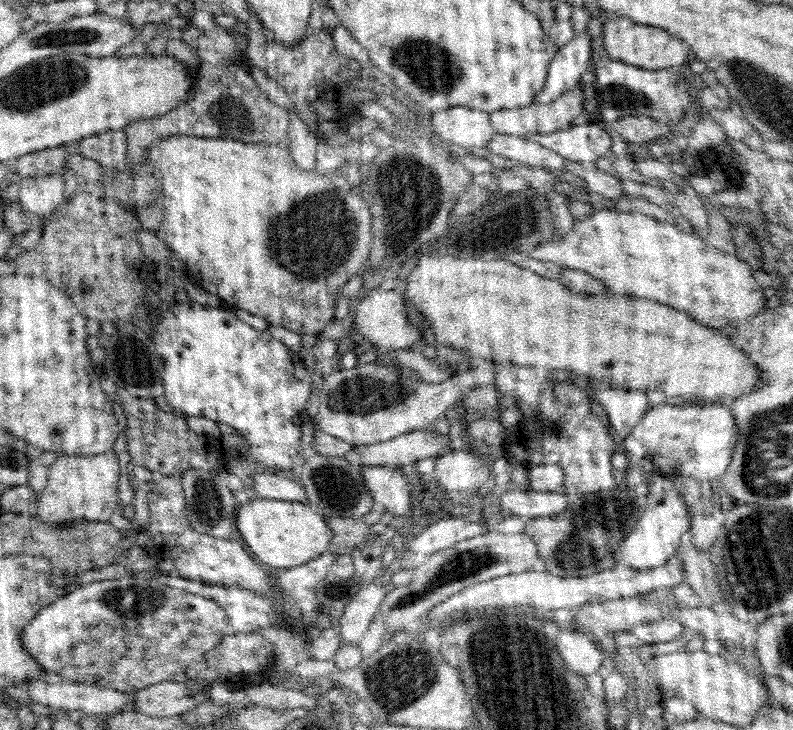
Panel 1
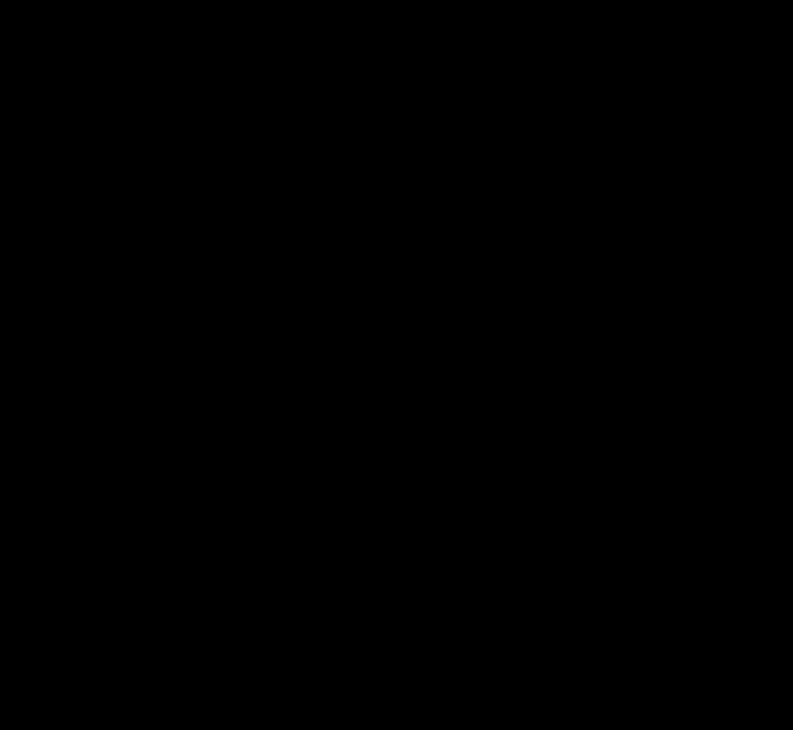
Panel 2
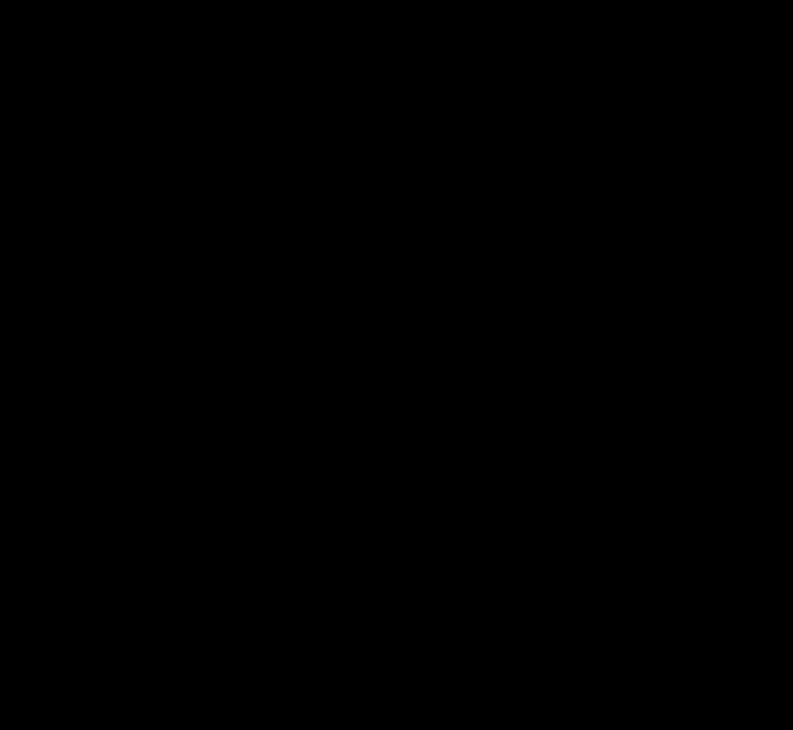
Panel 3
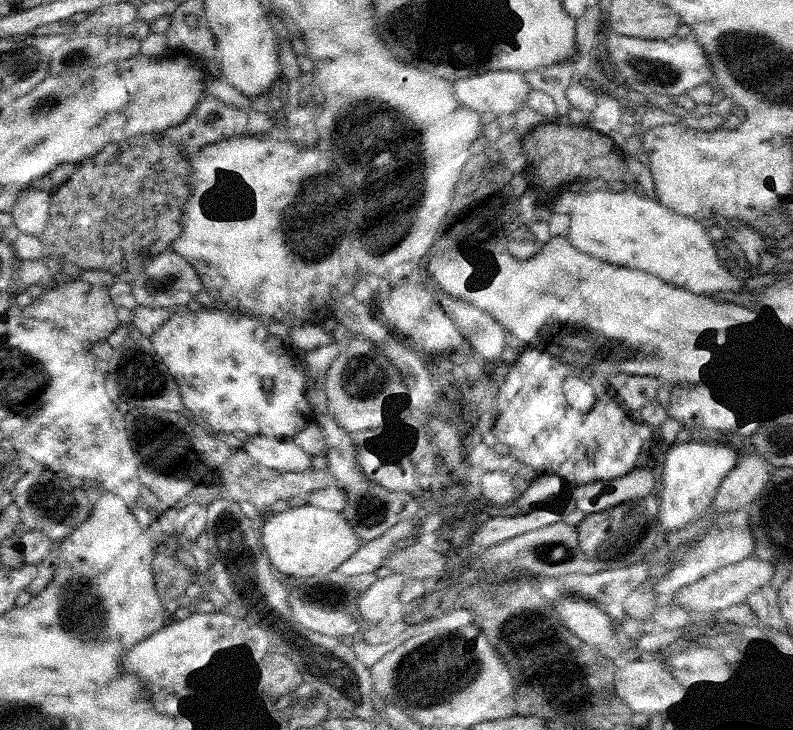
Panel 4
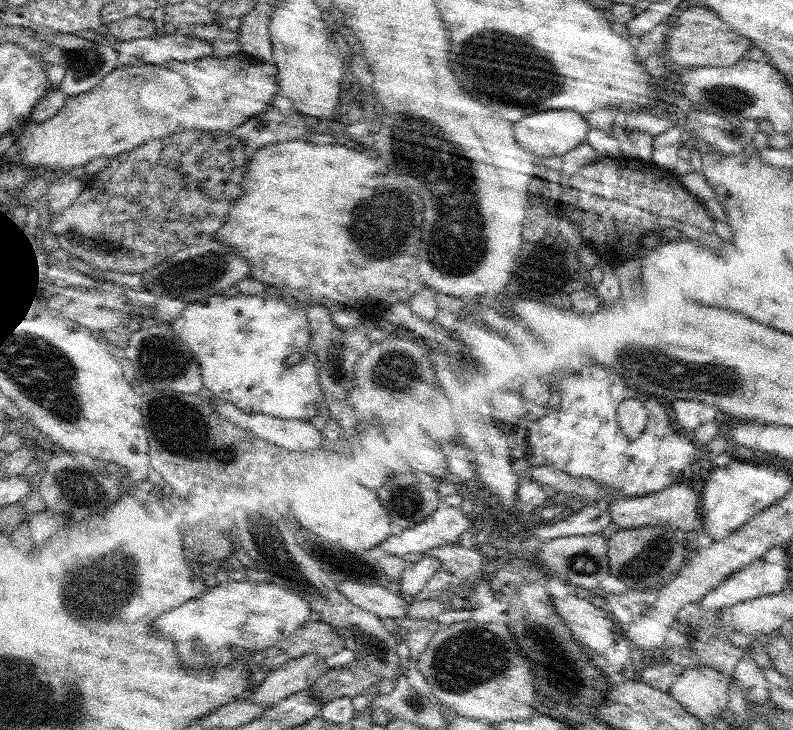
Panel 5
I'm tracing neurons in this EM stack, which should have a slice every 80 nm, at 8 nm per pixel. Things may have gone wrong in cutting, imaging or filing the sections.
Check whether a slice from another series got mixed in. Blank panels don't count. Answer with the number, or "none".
none

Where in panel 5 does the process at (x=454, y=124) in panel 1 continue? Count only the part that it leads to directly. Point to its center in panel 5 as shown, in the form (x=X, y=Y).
(x=555, y=133)

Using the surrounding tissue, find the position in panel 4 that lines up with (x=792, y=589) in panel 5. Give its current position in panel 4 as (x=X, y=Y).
(x=771, y=549)

